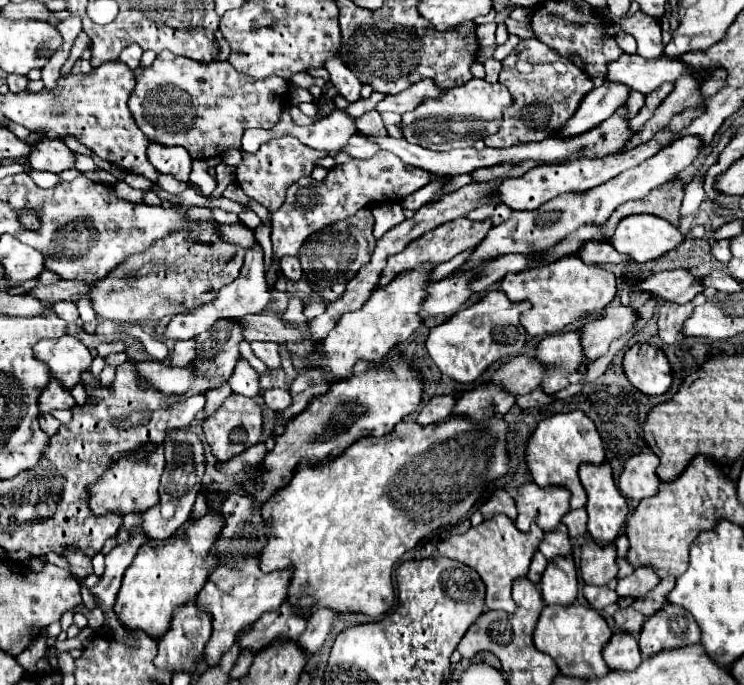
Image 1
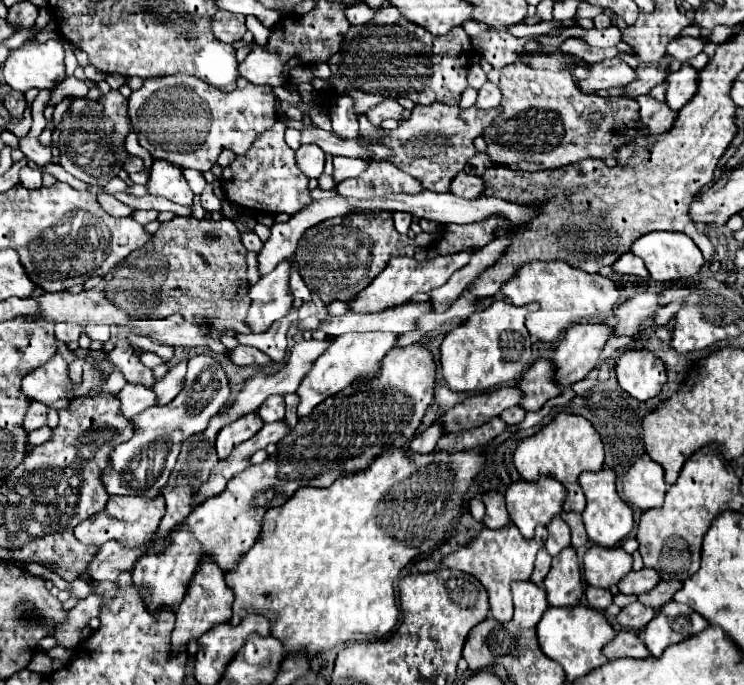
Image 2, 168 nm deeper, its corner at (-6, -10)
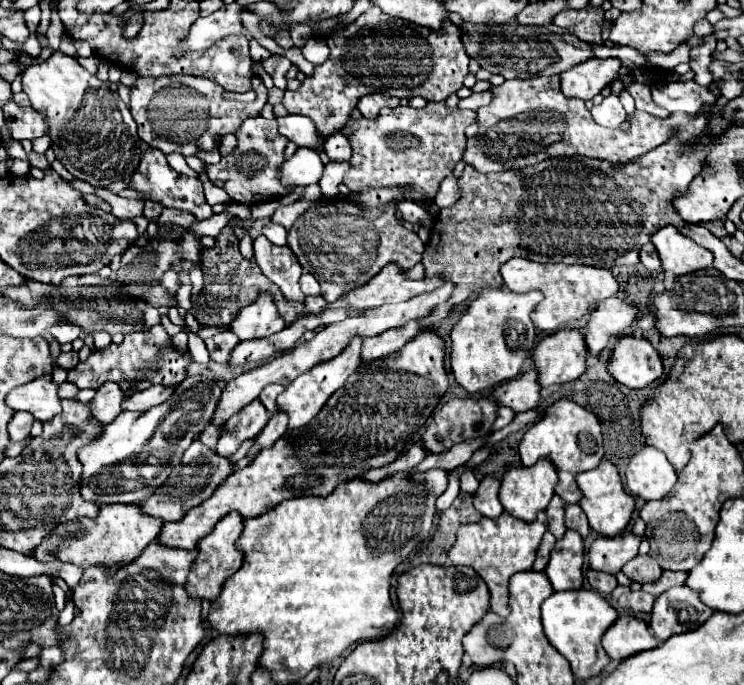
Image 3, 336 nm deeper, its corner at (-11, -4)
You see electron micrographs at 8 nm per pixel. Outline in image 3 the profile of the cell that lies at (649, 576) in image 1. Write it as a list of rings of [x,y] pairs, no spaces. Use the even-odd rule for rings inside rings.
[[[637,555],[635,559],[631,559],[625,567],[623,573],[631,579],[631,581],[639,581],[639,583],[649,583],[649,581],[657,581],[661,575],[661,567],[659,563],[649,557],[649,555]]]

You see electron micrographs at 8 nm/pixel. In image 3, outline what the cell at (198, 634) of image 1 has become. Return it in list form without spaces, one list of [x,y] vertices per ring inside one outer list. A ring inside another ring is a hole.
[[[231,511],[229,515],[225,515],[213,529],[213,533],[209,533],[207,537],[203,537],[199,541],[199,553],[197,559],[191,565],[191,571],[187,575],[187,583],[185,589],[189,595],[197,595],[197,597],[209,597],[215,599],[221,591],[221,585],[227,577],[231,577],[235,571],[239,571],[241,563],[243,563],[243,553],[239,553],[237,549],[237,539],[243,533],[243,517],[237,511]]]

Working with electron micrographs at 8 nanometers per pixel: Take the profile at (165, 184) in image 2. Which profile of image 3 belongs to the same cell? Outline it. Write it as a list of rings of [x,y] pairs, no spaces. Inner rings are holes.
[[[147,149],[143,153],[143,159],[137,167],[137,171],[133,173],[131,181],[129,181],[129,187],[139,191],[141,199],[151,199],[151,201],[159,201],[163,207],[169,207],[169,209],[179,209],[179,211],[187,211],[191,213],[195,219],[203,221],[203,219],[209,219],[213,215],[211,211],[211,205],[207,205],[205,201],[205,195],[203,195],[203,185],[197,177],[185,177],[177,171],[173,171],[165,159],[165,155],[159,151],[159,149]]]

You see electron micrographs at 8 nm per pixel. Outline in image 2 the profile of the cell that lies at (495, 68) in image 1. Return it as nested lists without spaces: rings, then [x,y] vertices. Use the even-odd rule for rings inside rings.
[[[486,81],[478,93],[480,93],[480,95],[478,95],[476,105],[478,105],[478,107],[482,107],[482,109],[498,107],[498,105],[500,105],[500,101],[502,101],[502,91],[500,91],[500,87],[498,87],[498,85],[494,85],[492,81]]]

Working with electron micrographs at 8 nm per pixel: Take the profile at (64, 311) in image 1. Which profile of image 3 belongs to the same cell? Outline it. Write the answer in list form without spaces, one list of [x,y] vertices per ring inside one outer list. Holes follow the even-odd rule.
[[[57,323],[49,331],[59,341],[59,345],[73,343],[79,337],[79,333],[81,333],[81,329],[77,325],[73,325],[73,323]]]

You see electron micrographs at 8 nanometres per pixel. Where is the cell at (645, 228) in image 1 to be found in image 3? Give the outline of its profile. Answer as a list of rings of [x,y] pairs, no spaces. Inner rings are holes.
[[[663,227],[653,233],[651,241],[657,247],[661,265],[675,275],[687,275],[697,269],[705,269],[713,263],[713,253],[697,245],[689,237],[683,237],[675,227]]]

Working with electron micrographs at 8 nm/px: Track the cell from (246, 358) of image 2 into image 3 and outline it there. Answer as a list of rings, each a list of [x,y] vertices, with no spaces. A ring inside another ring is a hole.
[[[223,331],[223,333],[217,333],[209,339],[205,339],[205,345],[207,345],[207,351],[209,351],[209,357],[217,363],[227,363],[233,347],[239,343],[239,339],[231,333],[231,331]]]

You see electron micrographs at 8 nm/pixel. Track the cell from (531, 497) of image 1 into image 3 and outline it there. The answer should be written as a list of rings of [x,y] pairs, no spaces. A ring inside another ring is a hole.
[[[539,459],[531,467],[511,467],[499,489],[499,501],[505,511],[517,519],[533,521],[555,495],[557,469],[547,459]]]

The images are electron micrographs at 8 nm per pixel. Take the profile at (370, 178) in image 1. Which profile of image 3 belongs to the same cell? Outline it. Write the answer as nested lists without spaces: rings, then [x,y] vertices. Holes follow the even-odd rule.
[[[267,293],[259,295],[255,303],[243,307],[231,323],[231,331],[239,337],[239,341],[263,339],[273,333],[279,333],[281,329],[285,329],[285,321],[277,313],[275,301]]]

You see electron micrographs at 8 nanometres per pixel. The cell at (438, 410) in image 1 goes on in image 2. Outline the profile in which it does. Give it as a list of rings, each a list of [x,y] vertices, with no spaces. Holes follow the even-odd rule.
[[[434,421],[426,431],[422,431],[420,435],[416,435],[416,437],[410,441],[408,447],[410,447],[414,453],[430,453],[430,451],[434,451],[440,435],[442,435],[442,427],[438,427],[438,421]]]

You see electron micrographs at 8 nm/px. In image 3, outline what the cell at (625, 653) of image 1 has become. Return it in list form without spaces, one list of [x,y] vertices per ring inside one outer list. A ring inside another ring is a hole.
[[[619,615],[617,623],[603,635],[603,649],[615,661],[625,661],[641,651],[655,649],[657,645],[659,641],[655,641],[645,619],[635,615]]]

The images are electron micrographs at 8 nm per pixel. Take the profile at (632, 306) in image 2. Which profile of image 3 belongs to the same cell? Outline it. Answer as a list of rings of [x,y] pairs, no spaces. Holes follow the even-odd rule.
[[[619,297],[599,303],[591,311],[591,319],[583,329],[589,355],[601,353],[613,341],[613,337],[621,337],[639,317],[639,309]]]

